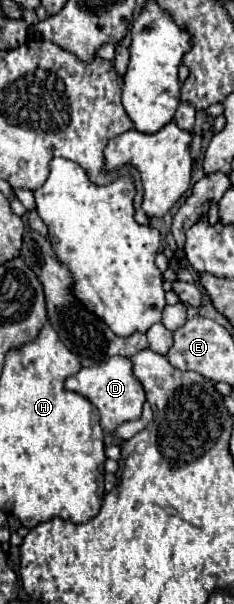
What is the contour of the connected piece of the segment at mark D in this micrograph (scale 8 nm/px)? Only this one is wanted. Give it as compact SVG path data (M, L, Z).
M122 356L110 358L108 362L92 368L82 368L78 374L66 380L66 388L82 394L100 410L100 424L104 432L114 432L114 428L126 420L138 420L142 414L142 404L146 402L144 388L132 372L132 360Z

